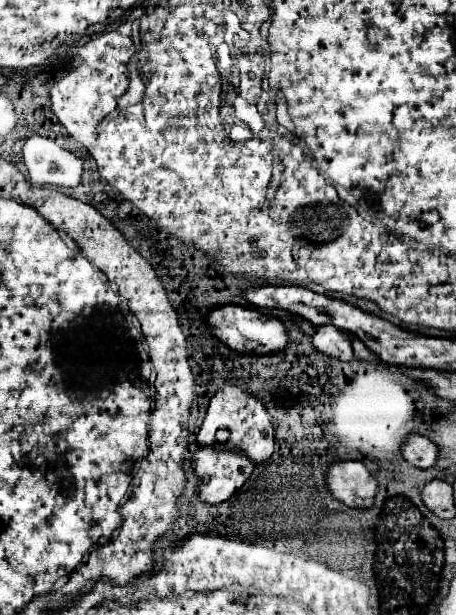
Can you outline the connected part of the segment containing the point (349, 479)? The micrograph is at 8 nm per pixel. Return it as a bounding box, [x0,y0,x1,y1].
[326,461,378,509]

